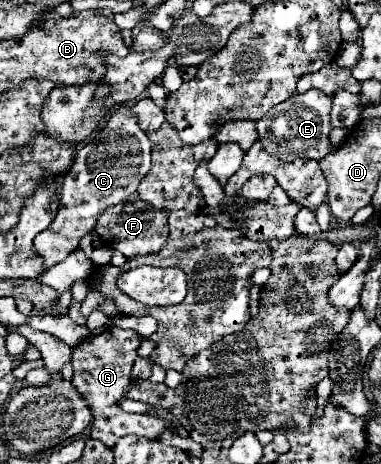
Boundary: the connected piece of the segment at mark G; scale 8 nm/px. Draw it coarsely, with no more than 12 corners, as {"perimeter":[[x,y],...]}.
{"perimeter":[[108,326],[72,354],[72,382],[94,414],[90,436],[112,448],[158,438],[166,422],[118,404],[140,340]]}

